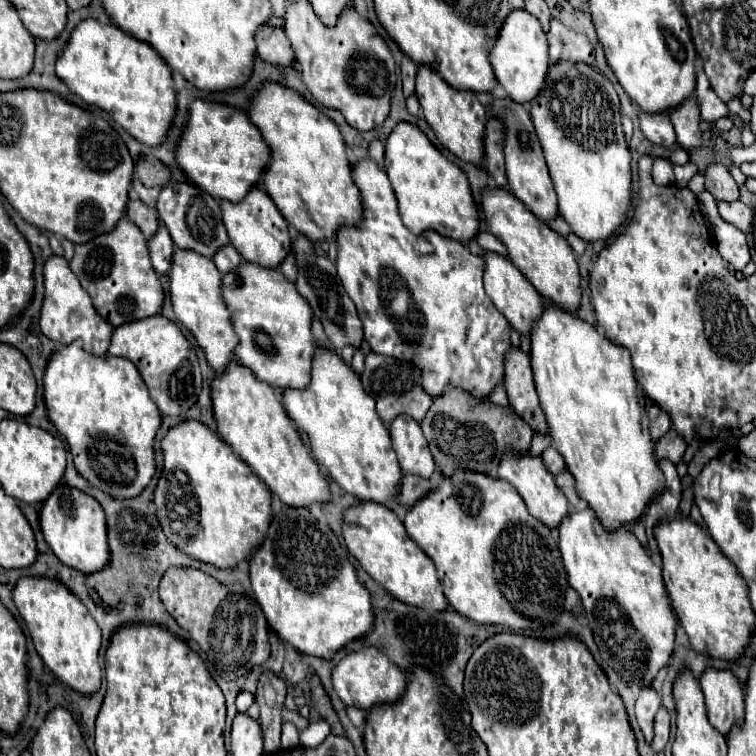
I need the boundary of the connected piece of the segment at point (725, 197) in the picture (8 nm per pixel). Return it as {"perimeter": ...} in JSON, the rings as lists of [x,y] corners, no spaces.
{"perimeter":[[[721,163],[709,165],[703,177],[705,177],[705,191],[709,191],[717,201],[735,201],[739,197],[739,187],[725,165]]]}

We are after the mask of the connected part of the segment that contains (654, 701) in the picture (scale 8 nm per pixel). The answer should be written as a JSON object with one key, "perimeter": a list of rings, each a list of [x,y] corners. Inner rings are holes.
{"perimeter":[[[641,687],[639,697],[637,697],[637,705],[635,705],[635,715],[637,715],[637,723],[639,723],[641,731],[649,739],[653,735],[653,717],[659,707],[661,707],[659,693],[653,687]]]}

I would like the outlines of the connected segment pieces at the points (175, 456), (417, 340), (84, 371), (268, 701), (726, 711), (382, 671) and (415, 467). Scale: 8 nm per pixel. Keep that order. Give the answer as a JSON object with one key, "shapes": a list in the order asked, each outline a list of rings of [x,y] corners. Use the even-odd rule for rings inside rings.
{"shapes":[[[[187,419],[167,431],[161,441],[163,471],[155,487],[157,519],[179,551],[211,563],[233,567],[249,557],[265,539],[271,517],[267,485],[205,423]]],[[[373,159],[355,163],[351,175],[361,193],[363,217],[359,225],[347,223],[337,231],[337,271],[347,295],[359,311],[365,341],[375,353],[393,355],[419,365],[423,369],[423,387],[433,397],[441,395],[447,385],[461,387],[481,399],[489,397],[491,389],[503,381],[503,357],[507,347],[511,347],[511,325],[483,289],[483,259],[471,255],[461,241],[443,237],[437,231],[413,235],[399,217],[397,199],[385,169]],[[401,293],[407,295],[407,307],[395,309],[395,299]]],[[[83,341],[63,345],[55,351],[45,367],[43,377],[45,407],[55,429],[67,439],[75,469],[97,489],[115,497],[127,499],[139,495],[155,473],[153,439],[161,423],[161,413],[149,397],[149,391],[129,359],[123,357],[95,357],[83,349]]],[[[263,673],[263,677],[259,677],[259,685],[257,685],[257,693],[255,693],[255,703],[259,705],[261,717],[259,717],[259,725],[261,725],[261,733],[263,733],[263,755],[275,755],[281,747],[281,711],[285,705],[285,697],[287,697],[287,687],[285,681],[281,677],[275,677],[271,673]]],[[[705,669],[699,677],[701,689],[705,693],[705,707],[713,727],[723,735],[743,719],[743,689],[739,679],[729,669]]],[[[363,647],[359,651],[347,653],[347,657],[343,657],[335,665],[333,689],[345,705],[359,707],[359,709],[371,709],[377,703],[393,703],[395,699],[399,699],[399,695],[403,695],[405,673],[395,663],[391,663],[379,649]]],[[[399,415],[389,431],[401,471],[429,479],[435,473],[435,461],[419,423],[411,419],[411,415]]]]}

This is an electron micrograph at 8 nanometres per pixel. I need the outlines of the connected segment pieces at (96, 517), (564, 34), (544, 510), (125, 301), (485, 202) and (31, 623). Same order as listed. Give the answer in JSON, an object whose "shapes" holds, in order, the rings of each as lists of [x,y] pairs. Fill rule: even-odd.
{"shapes":[[[[61,483],[43,501],[39,521],[41,521],[41,531],[45,535],[45,541],[59,557],[59,561],[65,563],[67,567],[73,567],[81,573],[95,573],[107,565],[109,545],[107,545],[105,513],[103,513],[103,507],[93,497]]],[[[551,19],[549,23],[547,41],[549,41],[551,63],[557,63],[559,59],[571,59],[571,61],[585,61],[589,65],[595,65],[595,53],[589,39],[583,33],[565,27],[557,19]]],[[[507,451],[507,455],[499,463],[499,477],[509,481],[519,491],[519,495],[523,497],[523,501],[525,501],[527,509],[531,511],[531,515],[537,517],[539,521],[543,521],[547,527],[557,527],[561,523],[561,519],[565,515],[569,515],[569,503],[567,503],[563,491],[555,485],[555,477],[545,467],[541,455],[533,457],[527,451],[519,457],[519,455],[515,455],[515,451]]],[[[123,217],[113,231],[107,231],[87,243],[73,247],[75,255],[69,261],[69,267],[83,285],[83,289],[91,295],[97,313],[113,327],[151,317],[161,311],[163,289],[149,261],[147,239],[139,231],[139,227],[135,227],[127,217]]],[[[503,187],[483,189],[481,209],[485,213],[489,231],[507,247],[509,259],[535,285],[535,289],[561,309],[577,311],[581,301],[579,269],[567,239],[561,237],[557,231],[553,231],[539,217],[535,217],[523,203],[519,203],[519,199],[515,199],[513,191],[509,189]]],[[[21,577],[11,597],[31,633],[39,657],[55,677],[79,693],[95,693],[101,687],[101,667],[97,659],[101,631],[83,601],[61,583],[47,577]]]]}

